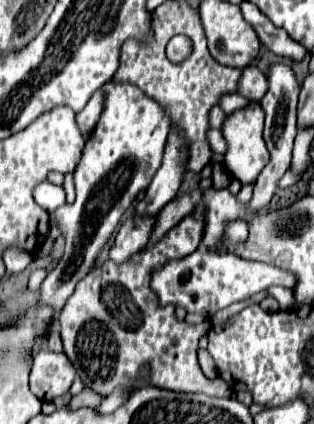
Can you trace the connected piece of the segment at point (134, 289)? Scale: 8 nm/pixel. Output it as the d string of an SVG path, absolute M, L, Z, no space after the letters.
M199 205L197 213L193 211L179 225L175 225L175 229L171 229L163 241L125 261L123 269L113 261L105 261L101 267L95 267L83 281L79 281L75 293L63 307L59 323L65 353L83 383L103 397L107 397L119 385L133 385L139 377L139 367L145 363L151 365L151 375L147 381L155 387L183 393L205 393L213 397L231 397L229 385L221 377L205 377L197 361L199 337L209 329L209 321L201 325L177 321L175 307L159 307L155 293L149 289L153 269L163 267L167 259L185 257L199 247L203 237L203 219L205 207Z

